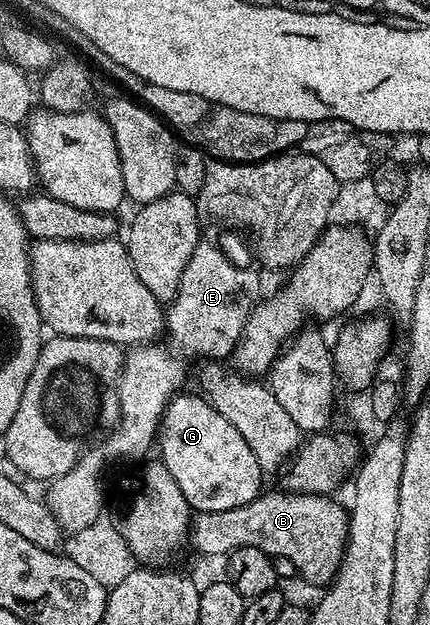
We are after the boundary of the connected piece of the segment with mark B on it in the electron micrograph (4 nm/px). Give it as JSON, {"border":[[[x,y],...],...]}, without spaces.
{"border":[[[268,492],[260,493],[259,497],[253,499],[249,504],[241,504],[237,508],[225,508],[221,512],[199,512],[194,515],[191,529],[189,531],[189,542],[196,546],[203,554],[220,554],[226,556],[232,554],[237,548],[261,548],[261,552],[271,555],[272,558],[284,558],[291,561],[295,565],[296,575],[301,579],[304,578],[307,582],[312,582],[320,588],[326,587],[328,584],[335,581],[339,573],[339,565],[343,562],[343,556],[347,548],[347,523],[349,521],[348,511],[339,502],[334,502],[334,497],[326,494],[292,494],[290,492],[278,492],[279,494],[267,494]]]}

